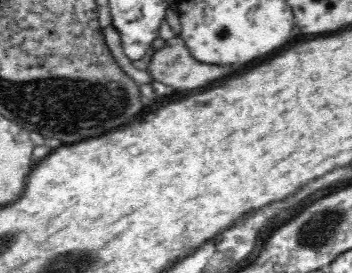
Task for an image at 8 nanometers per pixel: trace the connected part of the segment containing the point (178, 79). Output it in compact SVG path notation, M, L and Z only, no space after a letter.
M175 36L152 54L147 72L152 81L158 80L172 90L194 90L200 86L208 86L230 70L218 70L216 66L198 66L198 62L190 58L183 41Z

